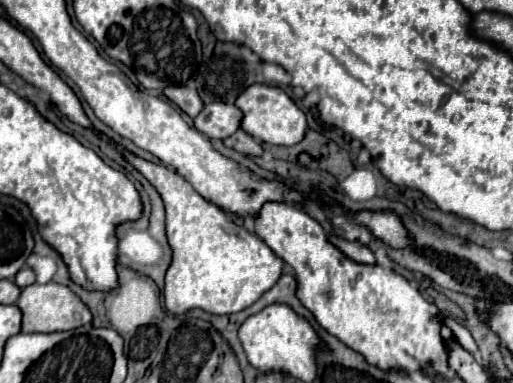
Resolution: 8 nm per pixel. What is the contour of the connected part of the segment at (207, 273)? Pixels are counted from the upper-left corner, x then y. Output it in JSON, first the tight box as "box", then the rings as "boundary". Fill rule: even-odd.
{"box":[122,151,282,315],"boundary":[[[122,151],[124,157],[156,187],[160,197],[166,205],[166,235],[172,247],[172,265],[166,273],[166,287],[164,287],[164,303],[166,309],[174,315],[182,315],[190,309],[202,309],[212,315],[232,315],[238,313],[252,303],[256,303],[282,275],[282,259],[258,237],[246,231],[244,227],[236,225],[222,209],[208,203],[182,175],[176,171],[144,161],[132,153]]]}

